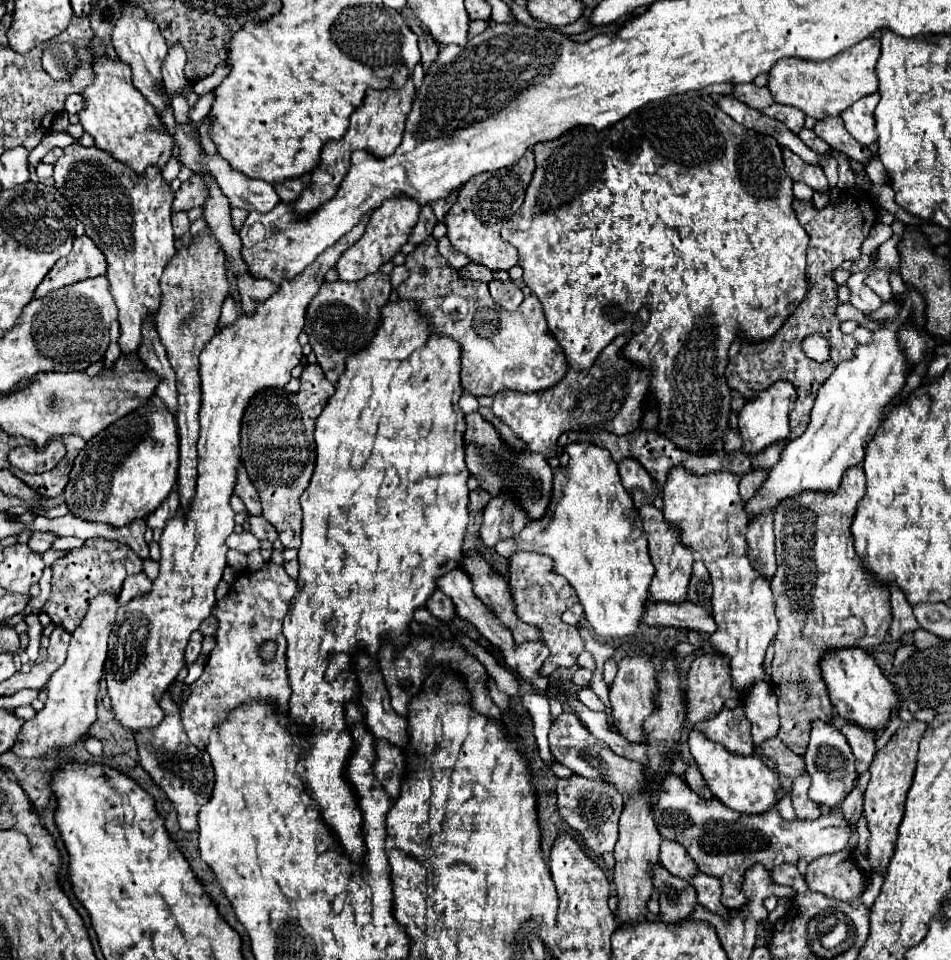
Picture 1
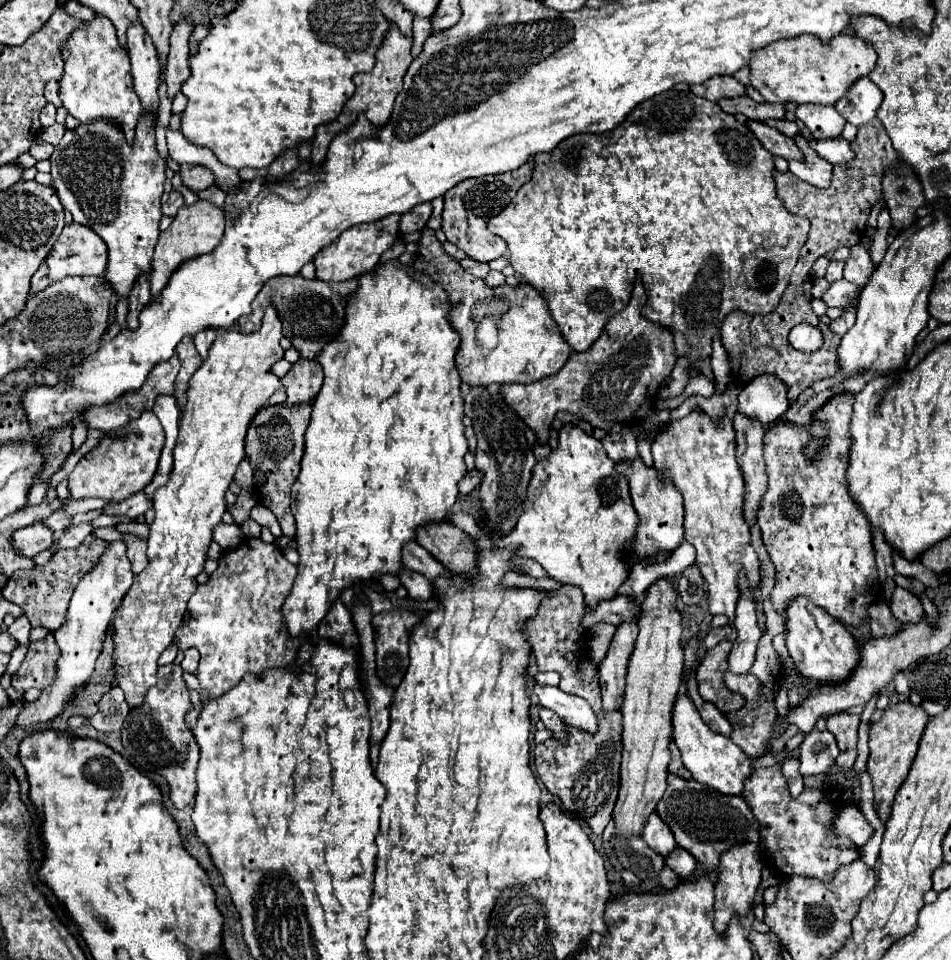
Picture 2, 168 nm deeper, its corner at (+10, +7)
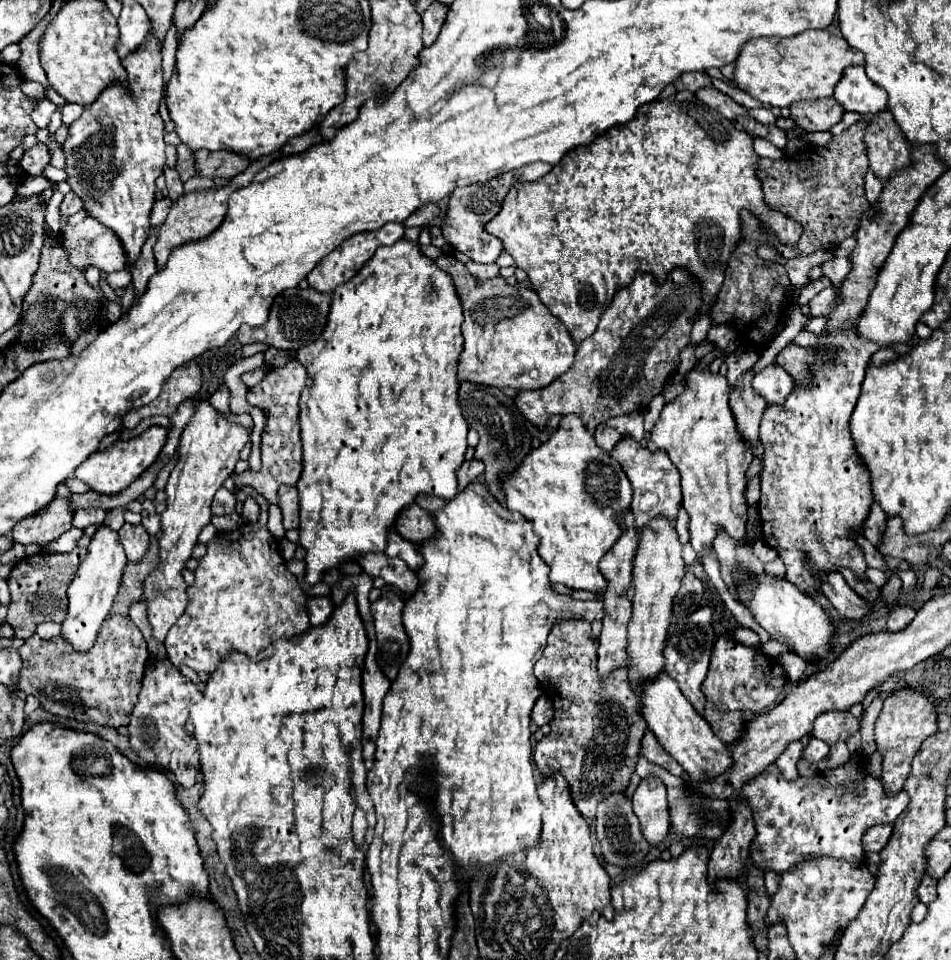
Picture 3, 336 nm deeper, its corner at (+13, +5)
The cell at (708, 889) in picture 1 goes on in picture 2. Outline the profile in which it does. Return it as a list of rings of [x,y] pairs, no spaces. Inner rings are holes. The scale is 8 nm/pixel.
[[[676,848],[672,854],[668,854],[666,858],[666,864],[680,876],[680,878],[690,878],[696,870],[696,860],[690,852],[682,850],[682,848]]]

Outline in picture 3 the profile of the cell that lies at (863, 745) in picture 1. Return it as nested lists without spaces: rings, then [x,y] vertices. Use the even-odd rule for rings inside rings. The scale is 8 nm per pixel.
[[[825,712],[815,720],[813,736],[827,742],[829,746],[851,738],[859,730],[859,720],[851,712]]]

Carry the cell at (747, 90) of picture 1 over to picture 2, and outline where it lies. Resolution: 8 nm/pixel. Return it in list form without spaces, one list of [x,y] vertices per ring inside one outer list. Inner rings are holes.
[[[714,76],[712,80],[706,80],[704,84],[694,84],[690,90],[706,100],[718,102],[720,98],[734,98],[734,96],[744,96],[746,86],[742,86],[734,76]]]

